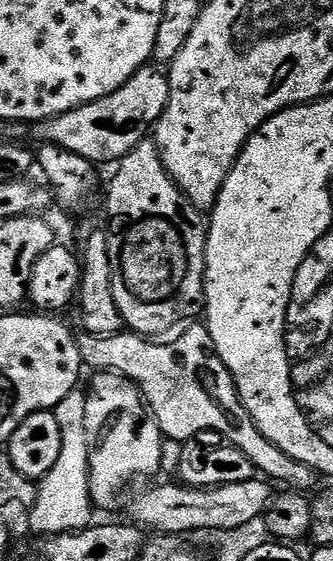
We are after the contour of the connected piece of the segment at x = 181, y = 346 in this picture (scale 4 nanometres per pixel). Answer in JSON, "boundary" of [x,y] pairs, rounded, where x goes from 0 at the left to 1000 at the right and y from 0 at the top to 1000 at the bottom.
{"boundary":[[[589,572],[559,585],[517,611],[459,608],[387,590],[324,601],[288,601],[252,590],[231,599],[231,619],[249,652],[267,660],[357,665],[411,686],[495,781],[553,790],[592,781],[583,777],[607,768],[661,772],[802,856],[853,857],[898,877],[925,877],[949,856],[943,838],[853,811],[769,761],[718,711],[694,665],[643,626],[634,594],[616,578]]]}

